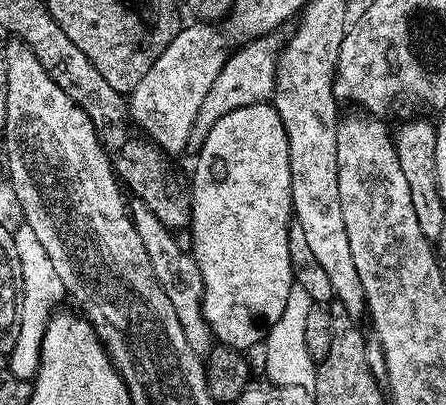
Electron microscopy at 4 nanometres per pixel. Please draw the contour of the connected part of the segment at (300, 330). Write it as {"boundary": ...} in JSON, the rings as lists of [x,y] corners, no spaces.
{"boundary":[[[292,287],[289,291],[289,299],[285,302],[285,313],[281,315],[281,319],[277,319],[277,323],[273,323],[265,338],[265,344],[254,345],[245,351],[247,365],[252,374],[259,375],[267,369],[266,380],[276,387],[300,385],[311,389],[314,386],[317,365],[311,360],[309,347],[305,347],[305,322],[312,304],[308,293],[298,287]]]}

